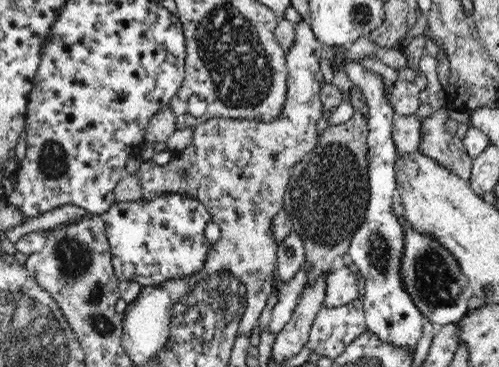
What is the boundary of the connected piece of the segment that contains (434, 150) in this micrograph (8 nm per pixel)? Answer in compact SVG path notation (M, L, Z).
M441 107L434 115L430 115L430 117L420 116L420 132L422 132L422 139L420 139L419 151L442 167L459 175L462 179L468 180L473 159L468 156L463 141L457 139L446 130L445 123L449 117L446 107Z

